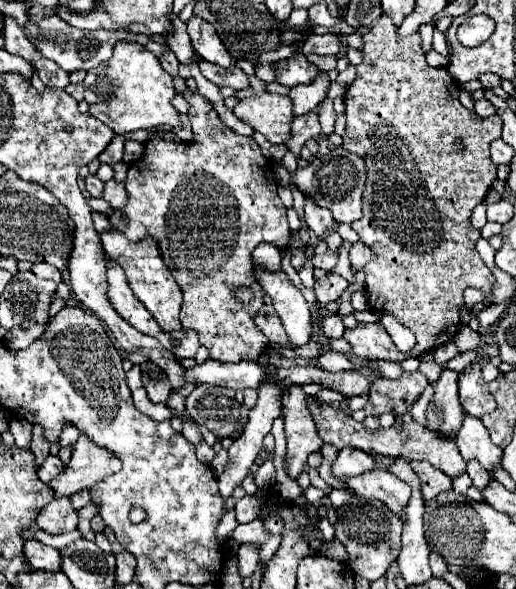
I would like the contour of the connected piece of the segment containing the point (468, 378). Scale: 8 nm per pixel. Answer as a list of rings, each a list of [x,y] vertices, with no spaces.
[[[480,364],[466,366],[460,372],[458,384],[460,384],[460,404],[466,414],[482,418],[484,414],[496,410],[496,400],[494,396],[490,396],[488,384],[480,372]]]

